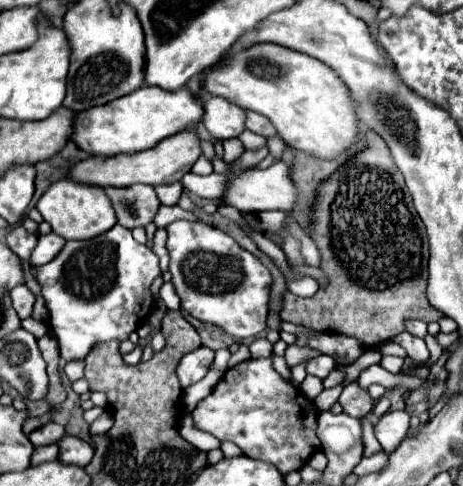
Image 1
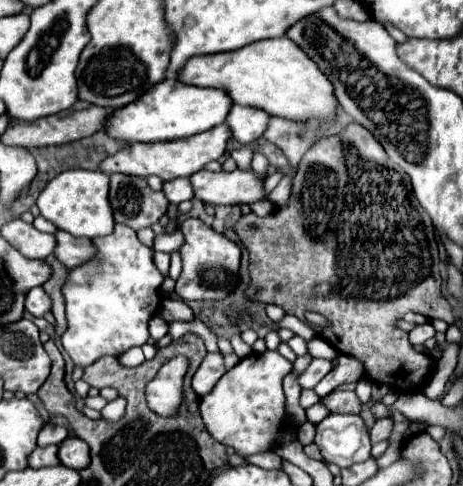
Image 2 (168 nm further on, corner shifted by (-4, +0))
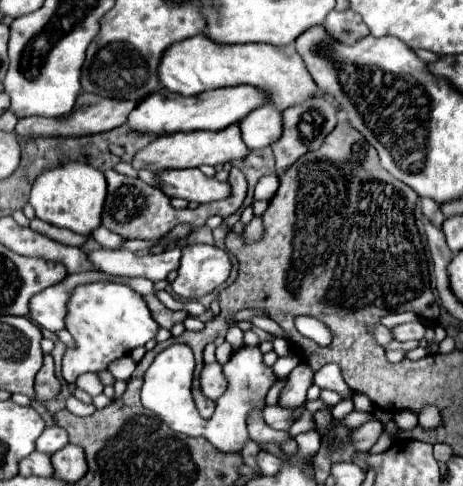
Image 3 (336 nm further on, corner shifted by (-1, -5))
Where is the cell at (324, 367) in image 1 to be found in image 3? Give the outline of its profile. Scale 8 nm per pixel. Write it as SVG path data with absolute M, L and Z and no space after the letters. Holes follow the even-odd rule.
M306 362L298 364L290 376L288 382L280 394L278 404L286 406L286 408L298 408L306 402L306 390L312 386L314 380L314 370L310 370L310 366L306 366Z

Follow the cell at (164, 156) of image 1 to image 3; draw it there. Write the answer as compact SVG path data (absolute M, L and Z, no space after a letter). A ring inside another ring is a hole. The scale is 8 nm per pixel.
M238 124L228 126L220 132L208 132L208 130L196 130L190 134L176 132L172 136L160 136L154 142L150 142L146 148L142 148L134 158L132 158L132 168L134 170L152 170L156 174L166 172L166 170L180 170L180 168L198 168L202 164L216 166L216 164L226 164L236 158L244 158L248 154L248 146L242 142Z

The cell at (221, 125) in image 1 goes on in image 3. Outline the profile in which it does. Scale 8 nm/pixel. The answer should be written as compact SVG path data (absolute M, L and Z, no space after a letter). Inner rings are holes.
M260 106L238 122L248 148L262 148L276 142L282 134L282 112L274 106Z

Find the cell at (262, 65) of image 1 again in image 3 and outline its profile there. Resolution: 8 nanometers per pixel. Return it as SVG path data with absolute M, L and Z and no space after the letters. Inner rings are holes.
M192 36L178 44L172 44L160 62L158 68L160 82L170 92L178 92L182 96L202 94L214 88L226 86L262 86L274 94L274 106L286 110L290 106L302 104L316 94L316 84L308 74L300 54L296 52L294 44L290 46L270 46L270 44L242 44L242 46L224 46L214 44L206 36Z

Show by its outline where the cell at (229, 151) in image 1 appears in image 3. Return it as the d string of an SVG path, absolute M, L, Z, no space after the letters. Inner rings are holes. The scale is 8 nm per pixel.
M238 168L230 170L230 178L228 178L228 182L232 184L230 198L210 202L210 204L202 204L196 210L190 210L190 208L176 210L176 208L172 208L170 198L162 190L148 186L140 178L122 176L116 170L106 170L104 176L106 176L106 182L108 182L108 194L106 194L104 212L102 212L102 226L106 226L108 230L112 230L112 232L116 232L124 238L140 238L140 240L160 238L160 236L168 234L176 224L182 224L182 222L192 224L192 228L200 228L206 222L206 218L212 216L212 214L220 214L222 218L234 214L246 198L246 176Z

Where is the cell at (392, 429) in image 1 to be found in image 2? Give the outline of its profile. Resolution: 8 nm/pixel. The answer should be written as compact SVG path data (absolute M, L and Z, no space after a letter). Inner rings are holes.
M389 417L385 419L377 419L375 425L371 427L369 431L369 437L371 437L371 443L377 443L377 441L385 441L389 435L391 435L391 429L393 429L393 421Z

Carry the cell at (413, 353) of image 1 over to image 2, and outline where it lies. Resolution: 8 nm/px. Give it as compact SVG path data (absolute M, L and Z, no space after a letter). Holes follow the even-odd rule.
M423 323L423 325L415 325L413 331L409 333L409 341L413 345L423 345L427 339L431 339L435 335L435 327L431 323Z

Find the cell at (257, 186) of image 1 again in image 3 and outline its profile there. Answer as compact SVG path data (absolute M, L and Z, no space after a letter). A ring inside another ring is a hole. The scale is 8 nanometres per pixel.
M198 168L190 170L166 170L156 174L162 182L162 190L170 198L184 198L188 202L208 204L230 196L230 184L204 176Z

